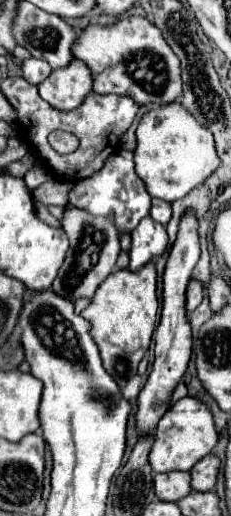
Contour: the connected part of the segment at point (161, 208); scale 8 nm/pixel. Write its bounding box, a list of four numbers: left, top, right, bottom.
[151,199,171,225]

